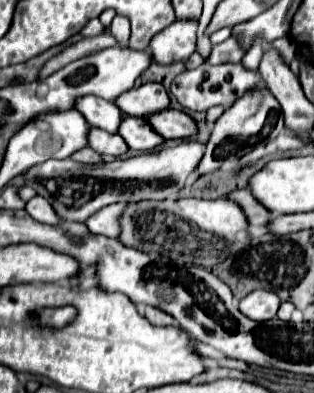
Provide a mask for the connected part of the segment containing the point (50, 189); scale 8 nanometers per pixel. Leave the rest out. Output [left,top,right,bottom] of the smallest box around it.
[26,141,204,223]

